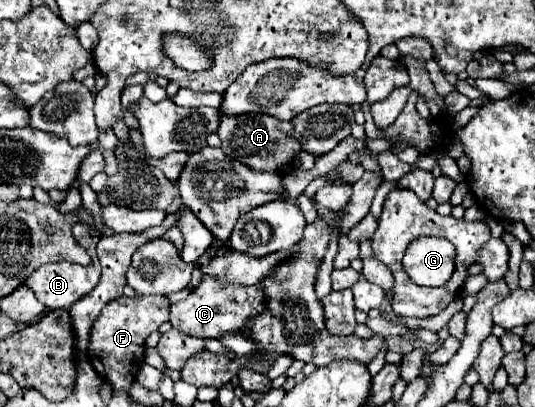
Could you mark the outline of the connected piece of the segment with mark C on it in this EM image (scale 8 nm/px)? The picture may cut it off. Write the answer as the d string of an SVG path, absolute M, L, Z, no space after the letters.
M204 276L202 282L190 296L178 304L170 306L170 324L196 338L216 338L220 340L228 332L246 334L246 322L266 310L266 296L256 286L240 286L240 284L222 284L216 278Z

